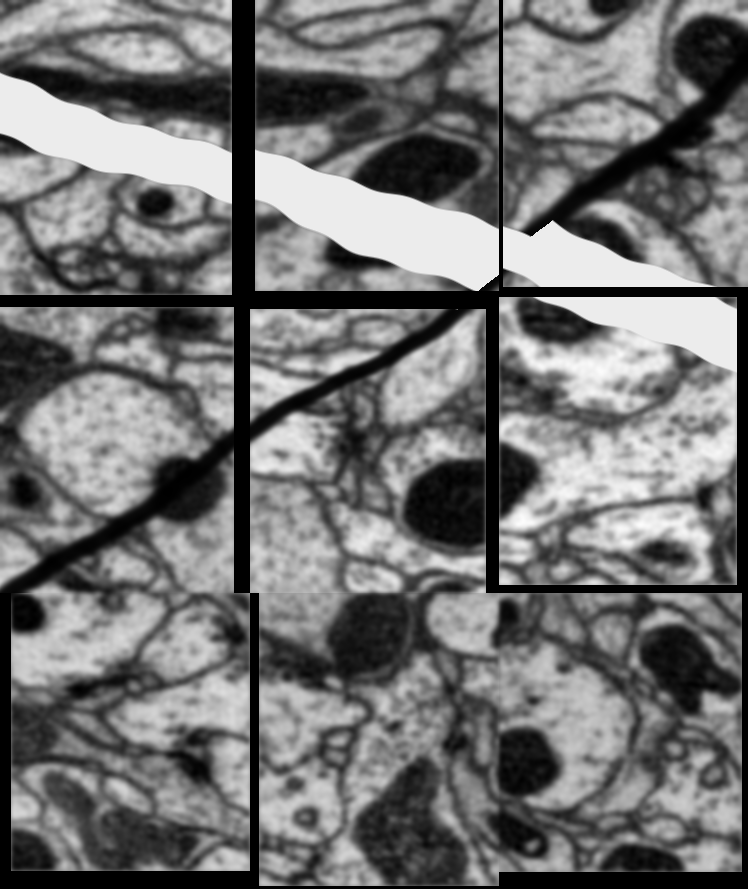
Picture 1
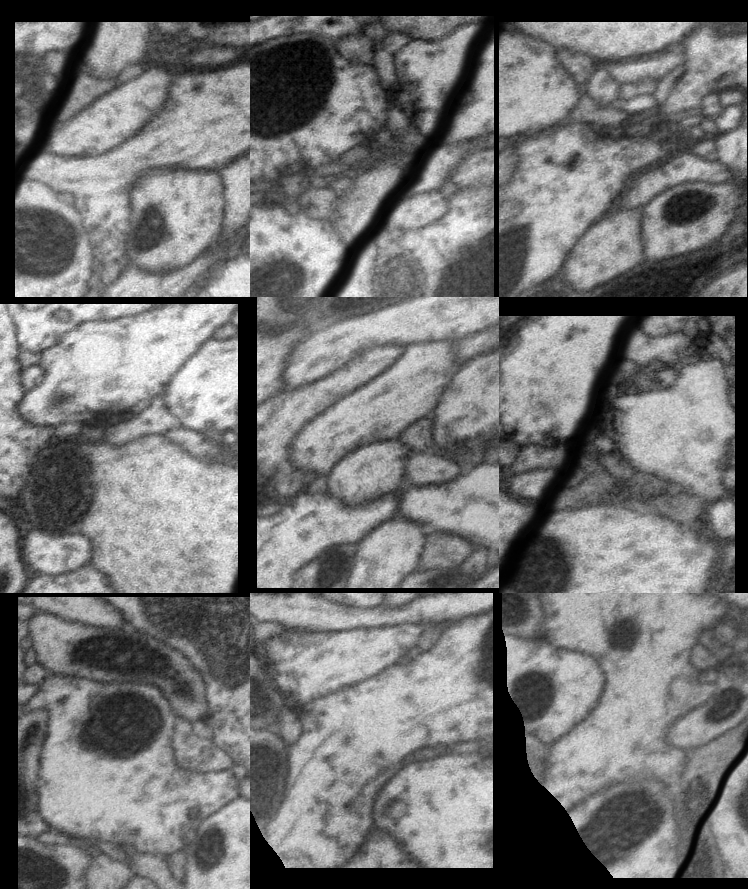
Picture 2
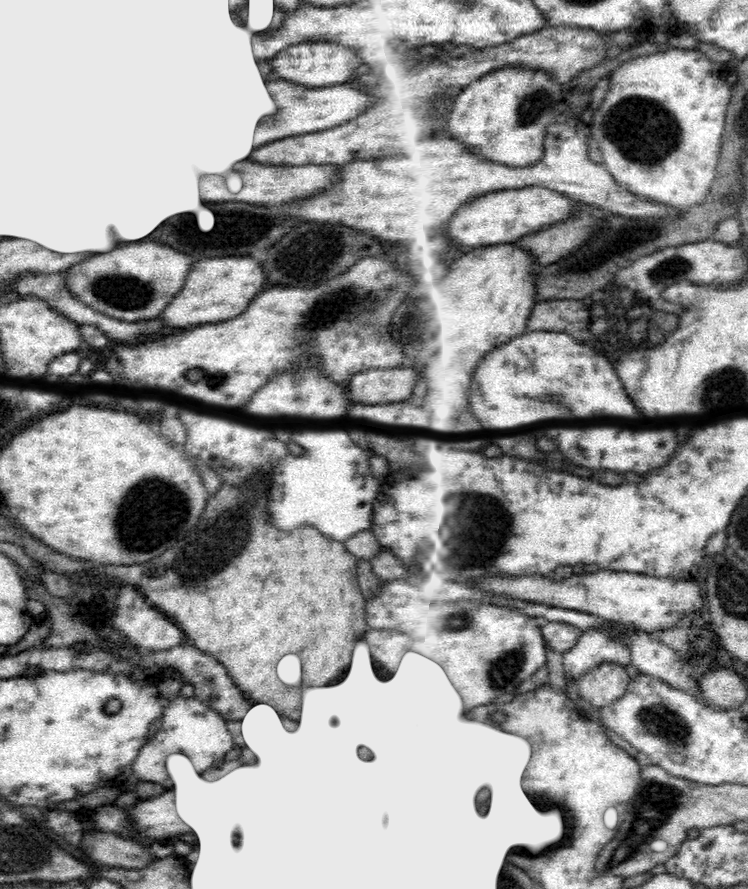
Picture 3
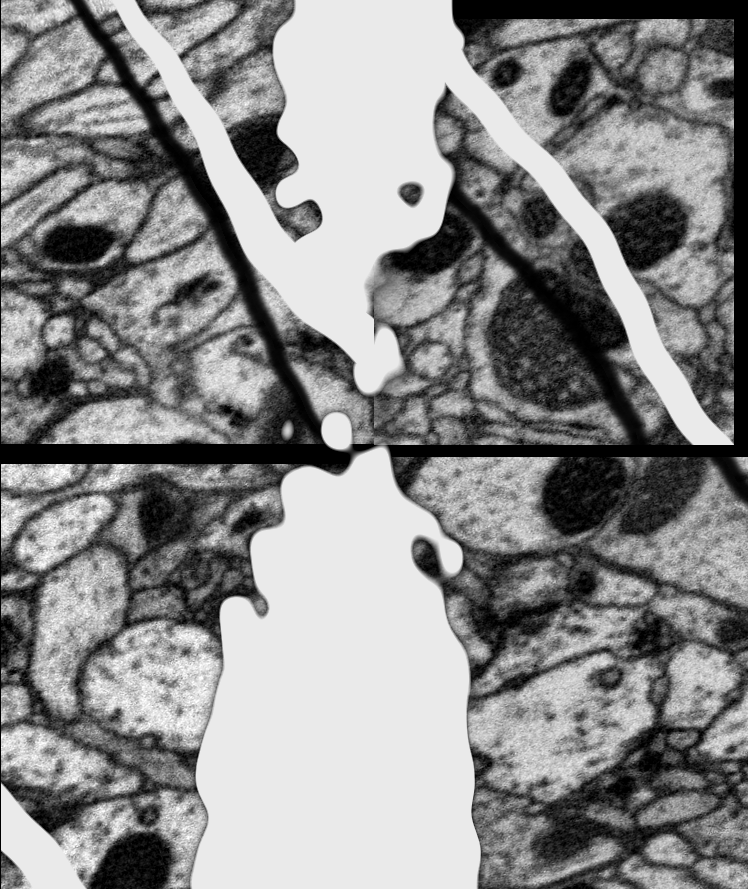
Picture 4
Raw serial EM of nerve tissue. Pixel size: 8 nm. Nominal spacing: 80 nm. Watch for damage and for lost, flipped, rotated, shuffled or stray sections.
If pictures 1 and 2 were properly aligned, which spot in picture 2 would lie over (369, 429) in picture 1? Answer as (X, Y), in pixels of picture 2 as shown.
(400, 118)

